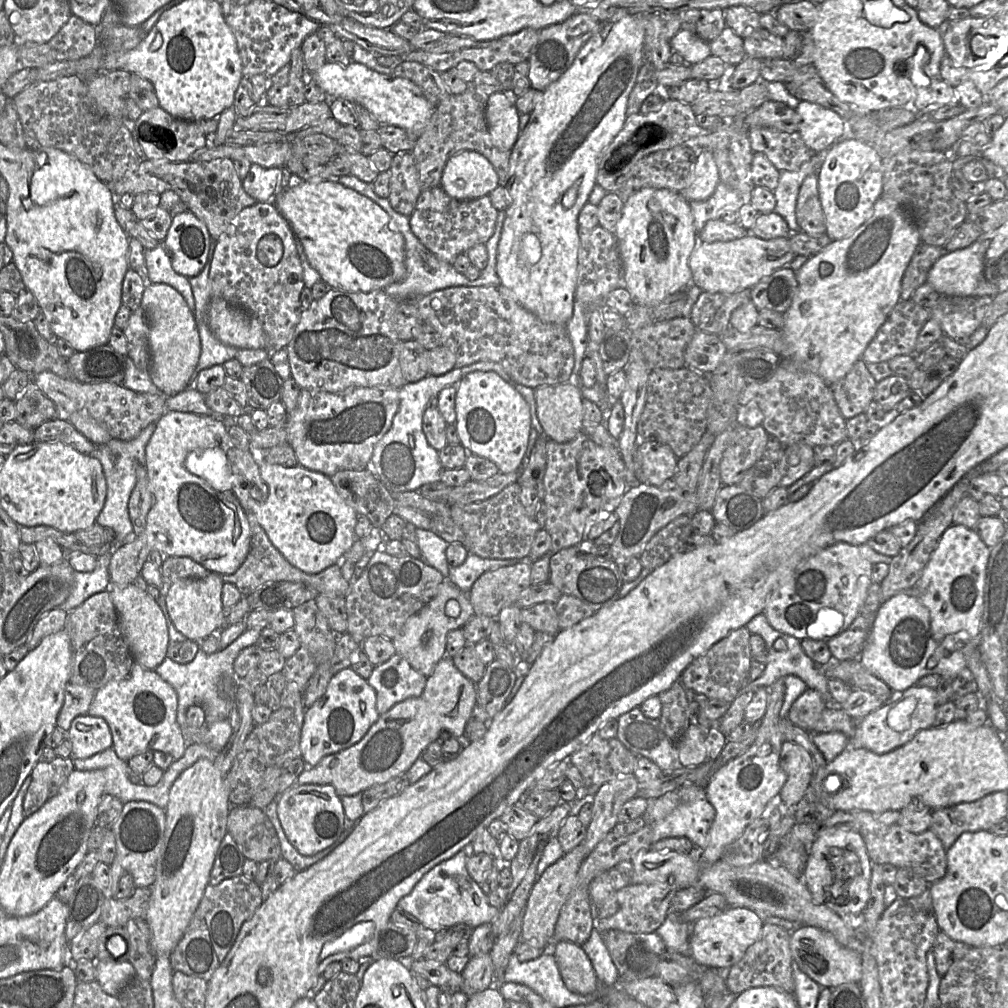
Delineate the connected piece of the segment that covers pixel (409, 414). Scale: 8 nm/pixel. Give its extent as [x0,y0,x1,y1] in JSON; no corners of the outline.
[365,361,548,492]

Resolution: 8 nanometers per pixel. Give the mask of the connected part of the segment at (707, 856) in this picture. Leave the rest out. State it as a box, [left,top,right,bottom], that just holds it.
[696,678,787,866]

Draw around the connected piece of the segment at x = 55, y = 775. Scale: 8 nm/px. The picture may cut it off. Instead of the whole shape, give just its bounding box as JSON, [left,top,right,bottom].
[23,756,74,815]

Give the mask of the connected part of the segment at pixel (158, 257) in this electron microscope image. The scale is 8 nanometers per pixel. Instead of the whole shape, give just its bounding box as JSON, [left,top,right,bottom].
[145,242,195,316]

